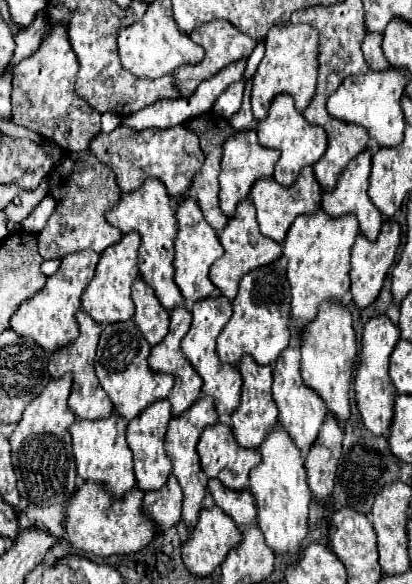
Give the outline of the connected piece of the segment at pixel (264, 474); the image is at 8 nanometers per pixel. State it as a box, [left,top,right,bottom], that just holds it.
[249,424,311,554]

